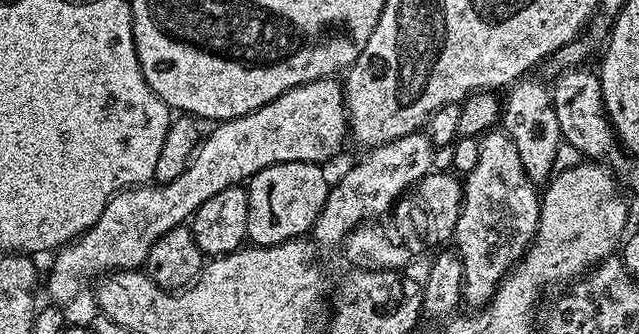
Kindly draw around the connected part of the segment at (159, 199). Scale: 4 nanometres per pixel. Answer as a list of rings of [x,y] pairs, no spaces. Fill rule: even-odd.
[[[323,77],[317,81],[287,89],[268,105],[258,107],[241,117],[221,121],[213,129],[216,130],[209,137],[207,134],[201,140],[192,160],[188,162],[186,171],[182,171],[178,179],[165,185],[155,183],[138,185],[114,194],[102,211],[102,215],[92,226],[53,256],[57,257],[53,259],[52,270],[48,273],[48,293],[54,300],[74,300],[80,293],[80,281],[86,280],[87,277],[96,279],[113,271],[140,269],[148,260],[150,247],[154,247],[154,243],[162,239],[166,231],[170,231],[176,225],[185,224],[192,214],[198,211],[198,207],[202,207],[206,199],[214,199],[218,191],[226,191],[232,185],[243,186],[267,165],[291,161],[325,163],[324,161],[330,160],[343,147],[344,137],[346,141],[349,136],[348,110],[344,107],[344,86],[339,80]]]

